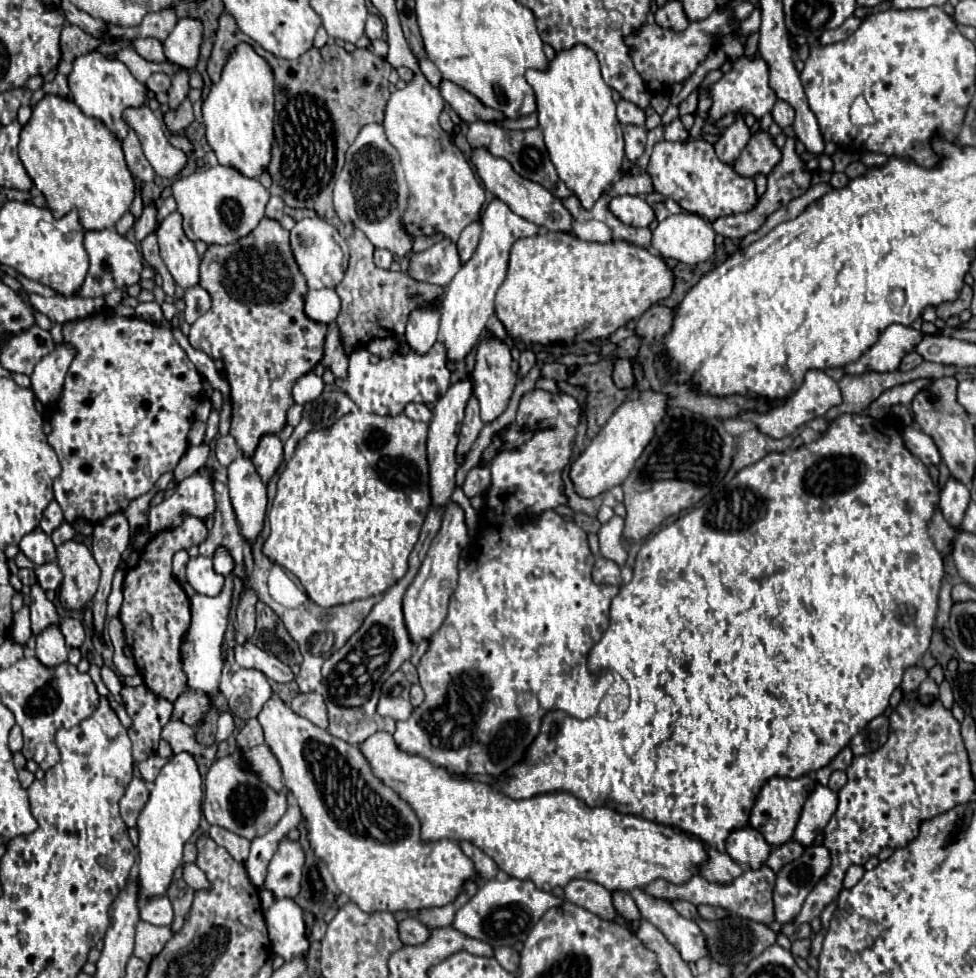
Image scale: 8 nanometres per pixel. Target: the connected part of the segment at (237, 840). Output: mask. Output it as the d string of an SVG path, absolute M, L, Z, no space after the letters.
M211 826L209 836L211 836L219 846L227 848L227 852L229 852L235 860L239 860L239 862L247 860L247 856L249 856L249 840L245 840L245 838L233 834L233 832L229 832L229 830L221 828L221 826Z

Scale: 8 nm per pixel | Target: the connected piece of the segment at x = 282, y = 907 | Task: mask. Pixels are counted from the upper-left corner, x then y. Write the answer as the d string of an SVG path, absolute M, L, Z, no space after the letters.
M277 898L265 912L271 948L283 960L307 954L309 940L303 924L303 910L291 898Z

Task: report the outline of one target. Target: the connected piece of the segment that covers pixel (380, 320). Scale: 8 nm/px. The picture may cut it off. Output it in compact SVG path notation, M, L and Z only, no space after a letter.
M345 224L345 240L351 250L351 262L343 282L335 288L335 292L341 298L341 312L337 316L337 324L343 336L343 344L349 352L359 346L365 346L373 338L401 338L405 334L405 324L411 308L441 300L441 286L417 282L405 272L377 268L373 264L373 244L367 240L367 236L363 236L363 232L355 230L353 224Z

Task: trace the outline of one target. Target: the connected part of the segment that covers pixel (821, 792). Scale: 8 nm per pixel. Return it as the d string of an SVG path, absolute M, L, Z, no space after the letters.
M817 784L803 806L799 824L795 828L795 840L801 842L803 846L813 844L817 834L827 826L827 820L833 816L835 808L837 808L837 794L831 788Z

